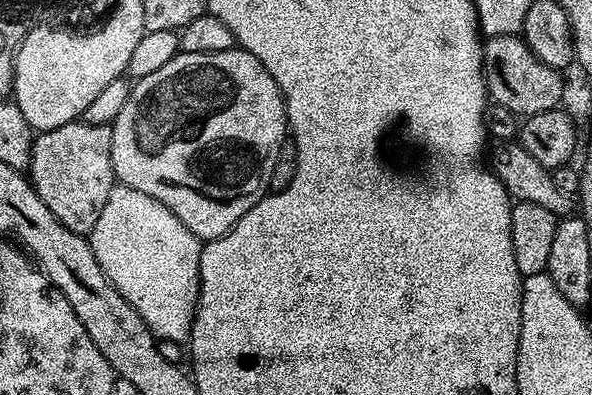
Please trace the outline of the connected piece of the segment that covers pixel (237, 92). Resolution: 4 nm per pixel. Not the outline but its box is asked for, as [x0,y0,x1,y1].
[110,47,290,242]

